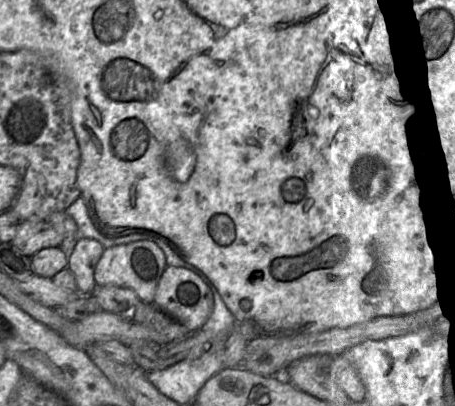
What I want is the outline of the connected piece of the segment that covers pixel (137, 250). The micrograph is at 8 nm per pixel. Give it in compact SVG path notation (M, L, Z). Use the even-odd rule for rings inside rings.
M141 240L105 248L95 267L94 279L98 286L130 289L142 302L155 304L155 293L166 267L166 257L161 248L151 240Z

